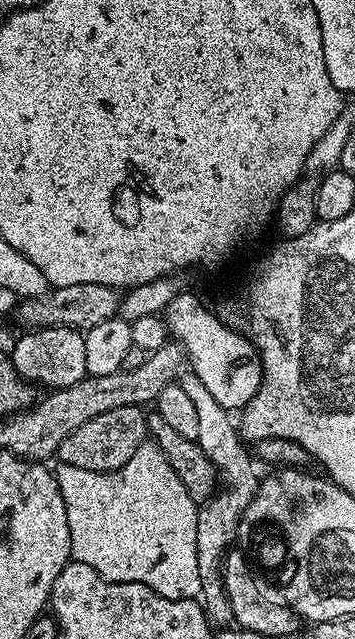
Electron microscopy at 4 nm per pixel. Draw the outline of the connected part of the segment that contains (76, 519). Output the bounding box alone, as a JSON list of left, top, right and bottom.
[52,443,201,601]

